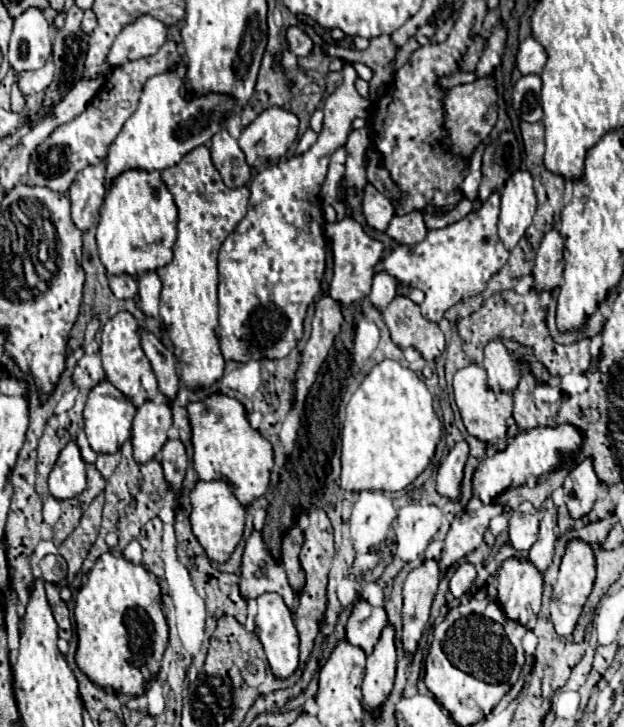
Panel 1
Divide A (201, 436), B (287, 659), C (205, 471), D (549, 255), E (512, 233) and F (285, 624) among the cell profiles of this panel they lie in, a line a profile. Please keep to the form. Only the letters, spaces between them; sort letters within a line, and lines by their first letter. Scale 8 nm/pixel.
A C
B F
D
E

